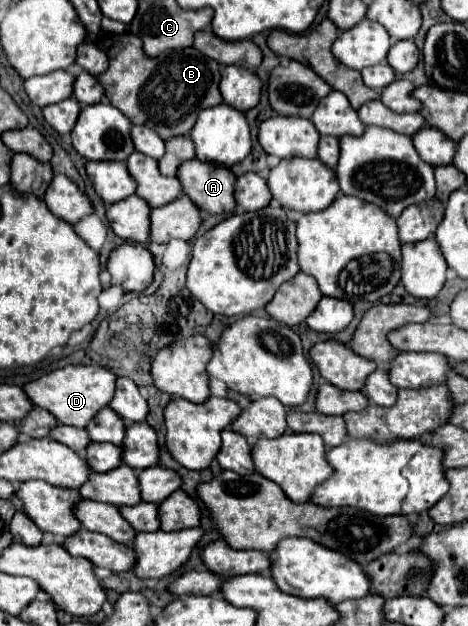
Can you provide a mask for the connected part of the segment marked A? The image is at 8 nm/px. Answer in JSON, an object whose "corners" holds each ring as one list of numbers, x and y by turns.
{"corners":[[194,158,178,168,178,178,184,186,184,194,190,196,200,210,210,214,234,212,236,176,226,166,214,166,214,162]]}

